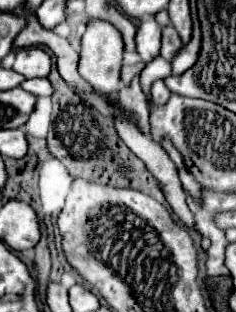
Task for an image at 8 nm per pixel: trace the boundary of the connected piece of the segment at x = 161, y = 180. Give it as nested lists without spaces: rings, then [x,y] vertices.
[[[120,115],[114,119],[114,127],[116,127],[118,137],[130,147],[130,151],[136,157],[140,157],[144,161],[148,171],[156,177],[158,185],[162,187],[162,191],[166,195],[166,201],[170,203],[176,217],[184,223],[184,227],[196,229],[194,217],[192,217],[192,213],[190,213],[190,209],[186,205],[186,195],[184,195],[182,183],[178,179],[176,167],[170,161],[170,157],[166,155],[166,151],[160,147],[160,143],[156,143],[150,137],[142,135],[138,131],[138,127],[132,125],[130,119],[124,119]]]

